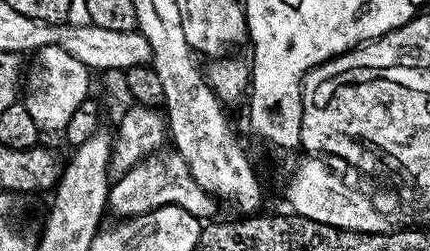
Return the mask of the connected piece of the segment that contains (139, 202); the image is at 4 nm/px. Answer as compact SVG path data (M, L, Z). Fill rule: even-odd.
M178 151L167 152L151 153L129 172L114 178L107 191L107 207L112 214L116 213L116 218L136 217L138 213L148 213L162 205L176 205L200 219L211 219L216 216L216 198L195 182L185 159Z

